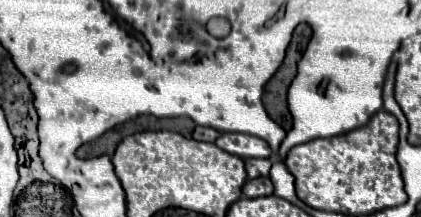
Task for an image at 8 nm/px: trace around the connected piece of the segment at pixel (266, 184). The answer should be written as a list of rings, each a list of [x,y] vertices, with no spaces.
[[[254,178],[254,180],[248,180],[244,184],[244,196],[248,198],[258,198],[258,196],[270,196],[272,194],[272,182],[270,178]]]

